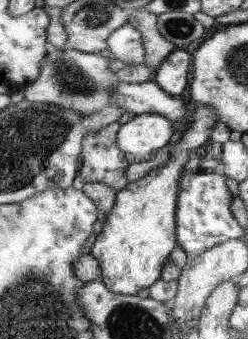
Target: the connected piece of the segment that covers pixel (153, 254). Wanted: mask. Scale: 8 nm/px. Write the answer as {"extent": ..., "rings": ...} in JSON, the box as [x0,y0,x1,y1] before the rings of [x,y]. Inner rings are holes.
{"extent":[89,104,219,295],"rings":[[[207,104],[195,105],[195,111],[191,109],[191,119],[187,121],[187,129],[173,144],[169,159],[165,160],[161,166],[151,169],[141,179],[129,182],[127,186],[116,192],[115,204],[109,213],[106,213],[105,221],[101,233],[92,236],[93,245],[89,249],[89,254],[99,260],[99,276],[109,291],[116,294],[135,295],[139,290],[152,286],[163,273],[163,266],[171,251],[175,249],[176,242],[176,203],[177,193],[179,193],[179,179],[185,171],[185,164],[193,153],[193,149],[199,149],[209,141],[213,127],[219,116],[215,110]]]}

